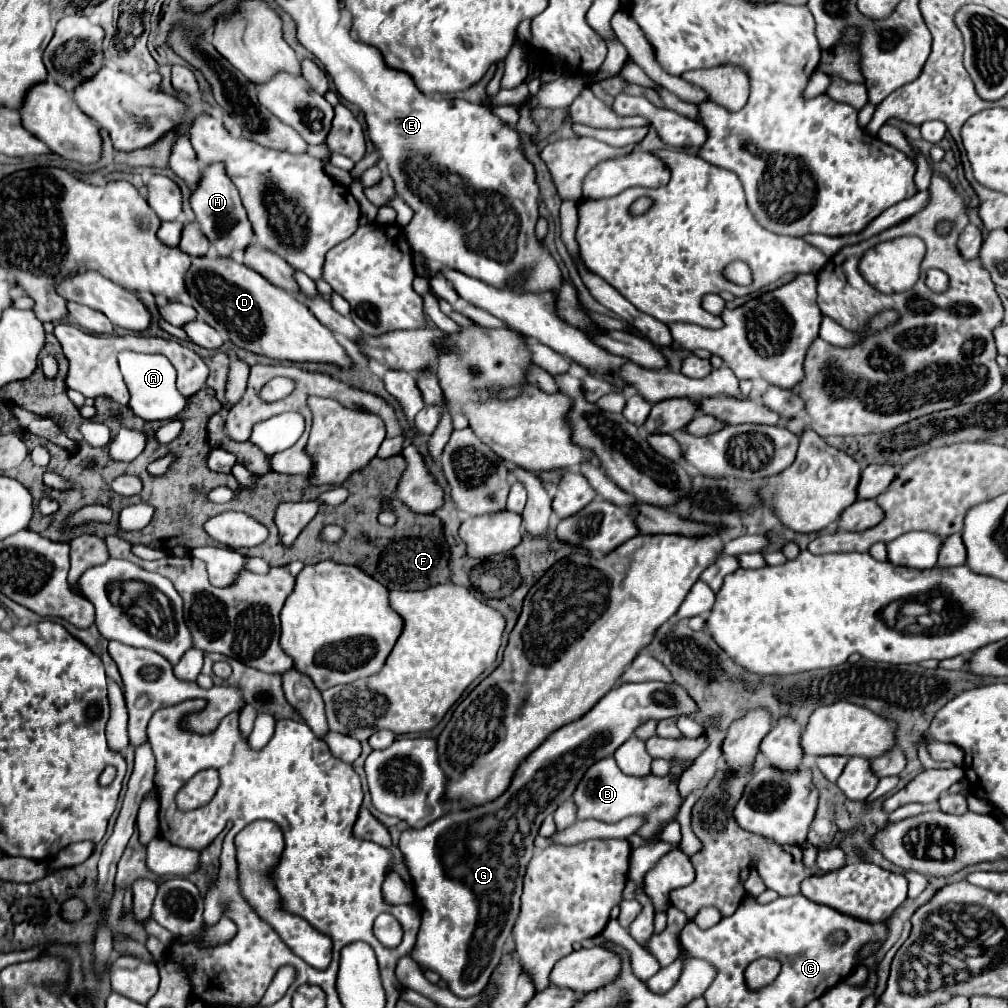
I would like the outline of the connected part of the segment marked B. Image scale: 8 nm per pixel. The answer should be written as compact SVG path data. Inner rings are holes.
M604 758L598 760L596 764L592 764L586 772L586 776L582 778L582 784L578 784L576 792L574 792L574 802L578 806L578 818L586 820L586 818L596 818L602 822L618 822L626 816L632 814L640 814L646 818L646 824L640 828L640 836L642 838L652 838L660 824L674 818L680 810L680 794L678 794L678 784L672 780L672 776L664 776L658 778L654 774L644 776L644 778L634 778L634 776L626 776L618 766L616 760Z

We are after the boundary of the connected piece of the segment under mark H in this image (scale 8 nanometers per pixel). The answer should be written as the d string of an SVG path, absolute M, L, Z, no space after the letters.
M214 162L202 168L200 180L190 194L190 208L194 210L196 222L200 224L202 232L220 256L230 256L234 250L246 250L246 246L252 242L250 220L240 202L238 190L226 174L226 166L222 162Z

